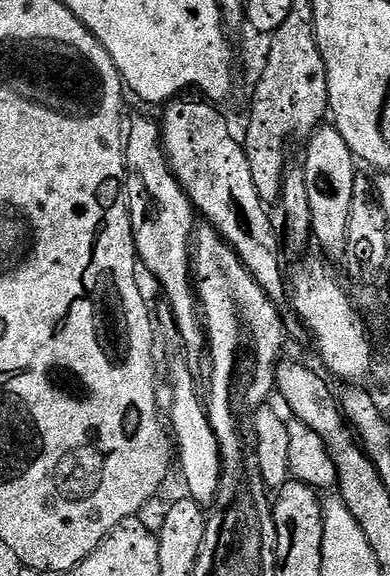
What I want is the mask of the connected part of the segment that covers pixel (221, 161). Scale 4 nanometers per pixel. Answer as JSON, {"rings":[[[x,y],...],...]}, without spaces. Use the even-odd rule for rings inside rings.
{"rings":[[[183,99],[169,101],[163,109],[164,116],[160,118],[161,140],[168,164],[171,166],[176,180],[184,188],[193,207],[205,215],[205,221],[212,225],[221,237],[238,254],[240,261],[251,270],[252,277],[263,288],[263,292],[275,302],[277,307],[283,307],[288,300],[286,280],[282,278],[280,262],[280,246],[274,234],[274,226],[265,210],[264,201],[254,186],[253,174],[250,172],[248,155],[245,154],[241,141],[236,137],[227,120],[215,109],[215,105],[202,102],[182,102]]]}

